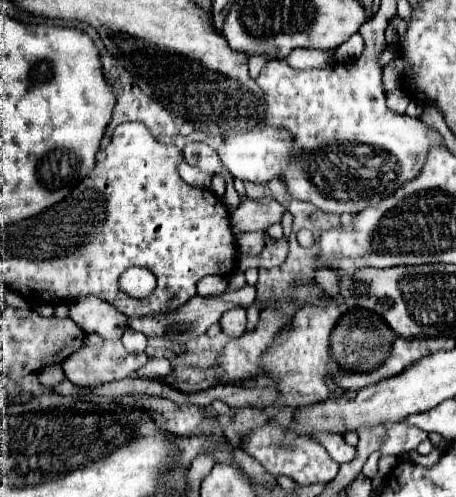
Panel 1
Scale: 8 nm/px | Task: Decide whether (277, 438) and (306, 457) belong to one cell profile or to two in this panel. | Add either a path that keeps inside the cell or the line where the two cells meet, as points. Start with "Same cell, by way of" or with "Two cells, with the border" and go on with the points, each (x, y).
Same cell, by way of (294, 445)

